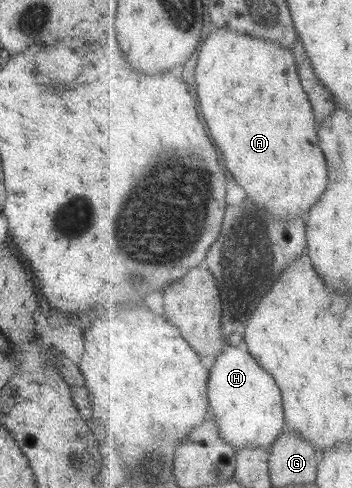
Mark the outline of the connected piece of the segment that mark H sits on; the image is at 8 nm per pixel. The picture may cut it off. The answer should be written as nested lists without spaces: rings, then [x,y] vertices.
[[[229,344],[217,357],[210,375],[210,401],[210,415],[218,420],[224,440],[238,450],[248,446],[270,449],[288,430],[284,394],[278,380],[244,344],[238,347]]]

